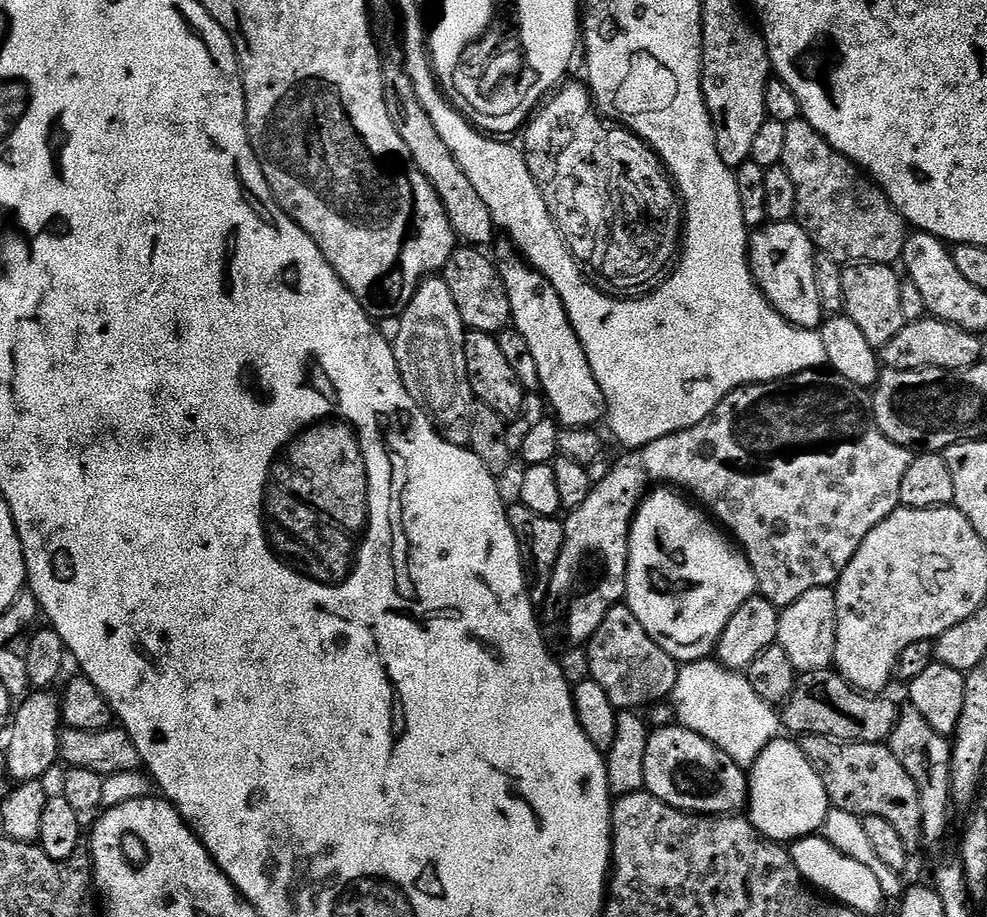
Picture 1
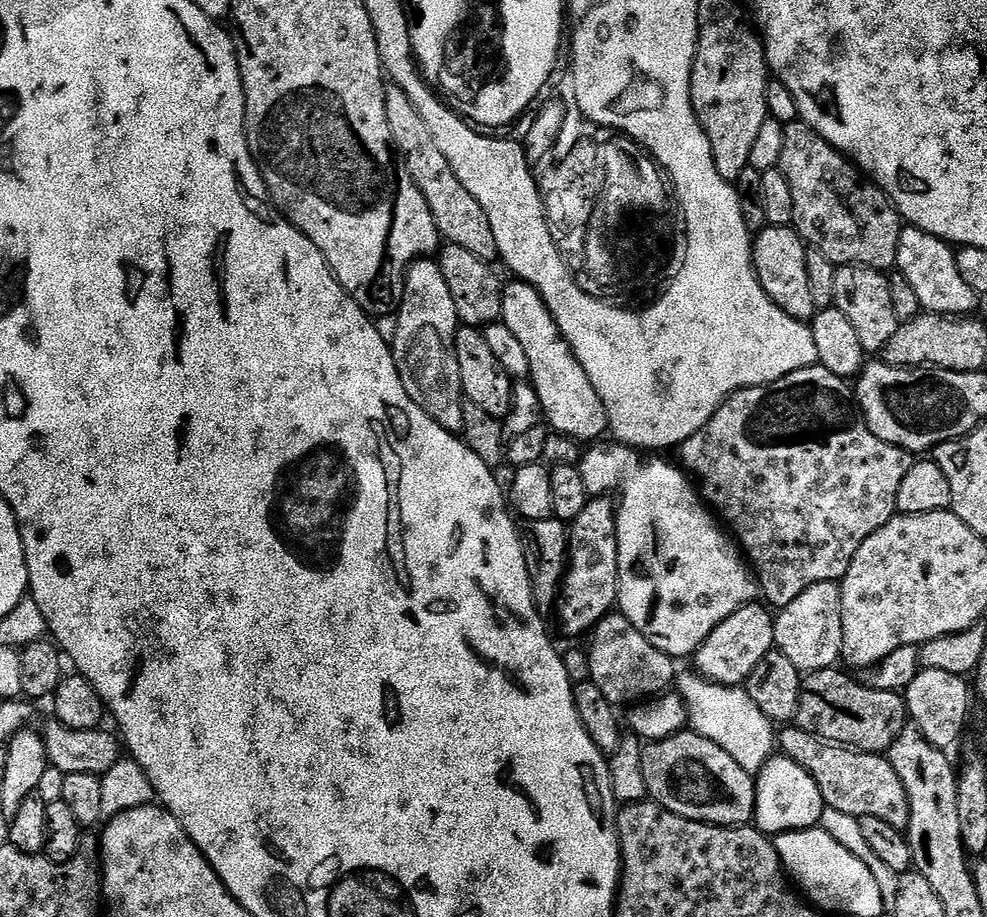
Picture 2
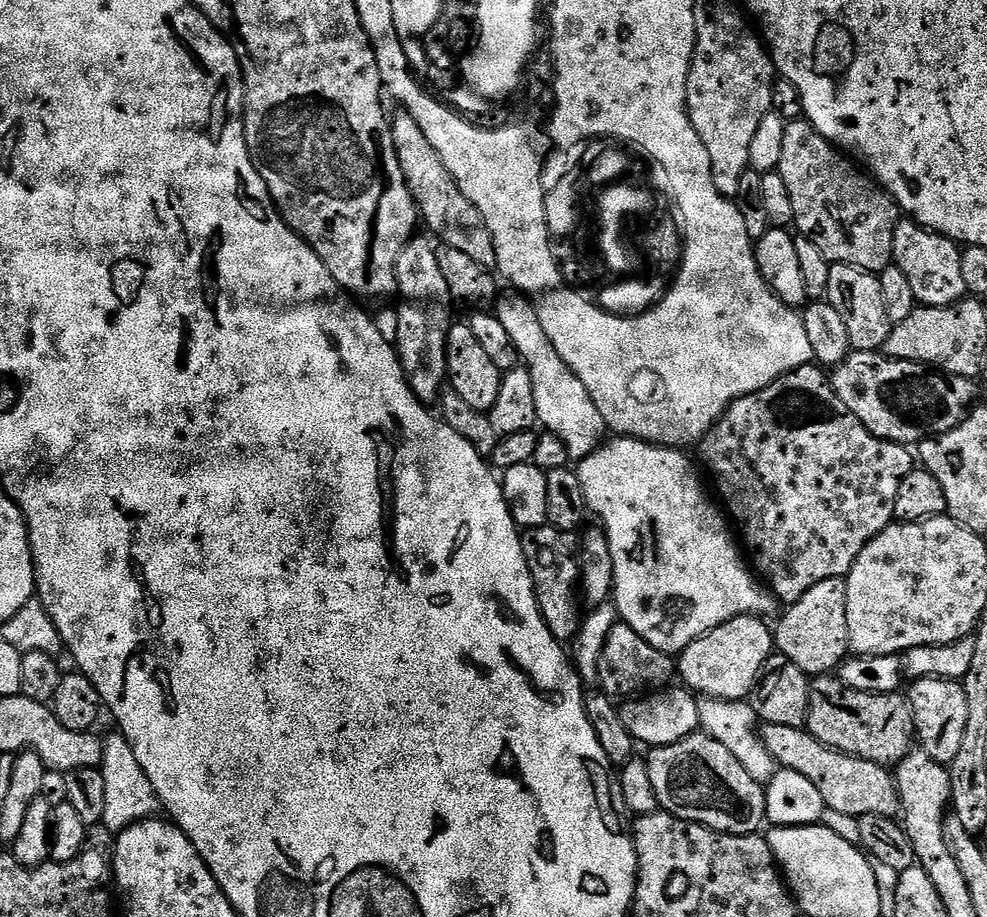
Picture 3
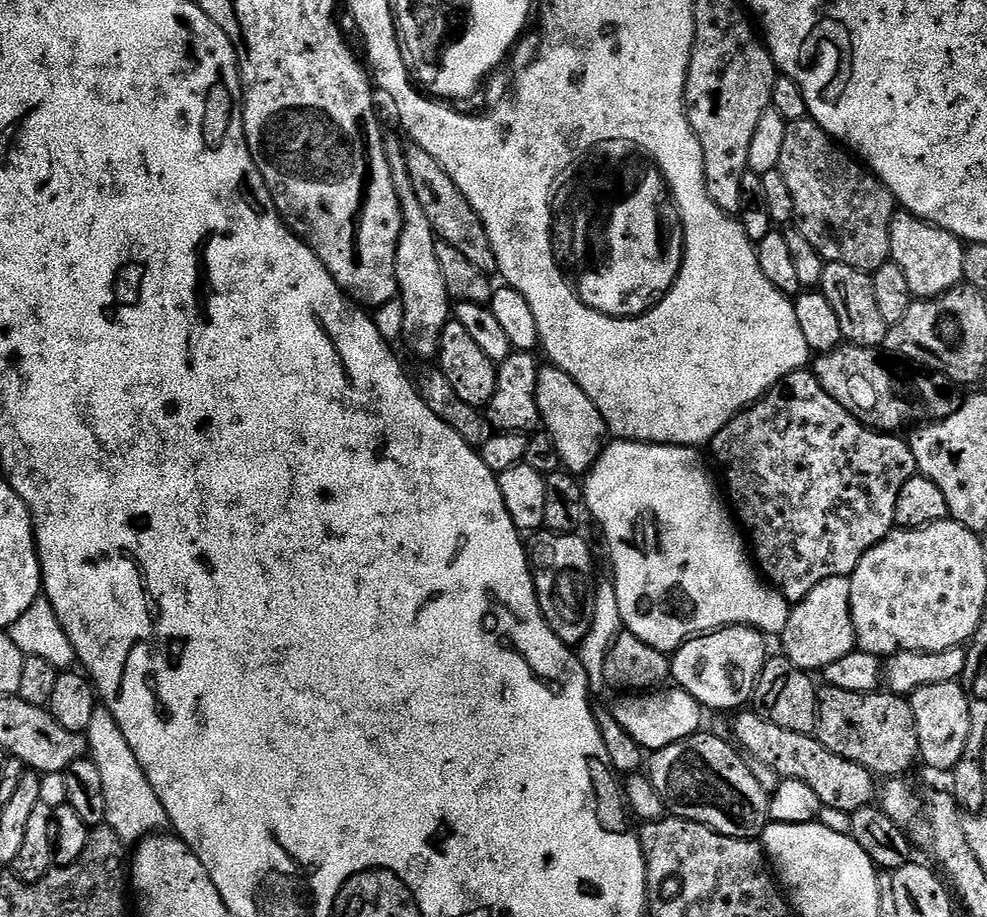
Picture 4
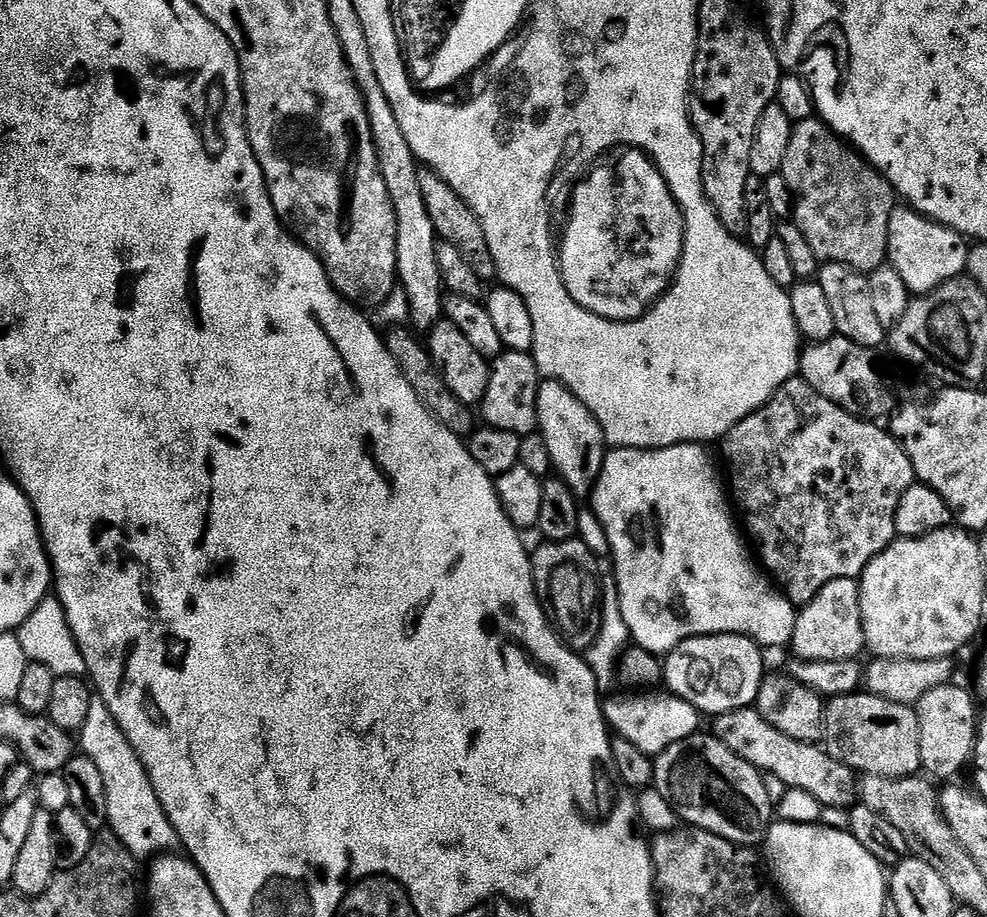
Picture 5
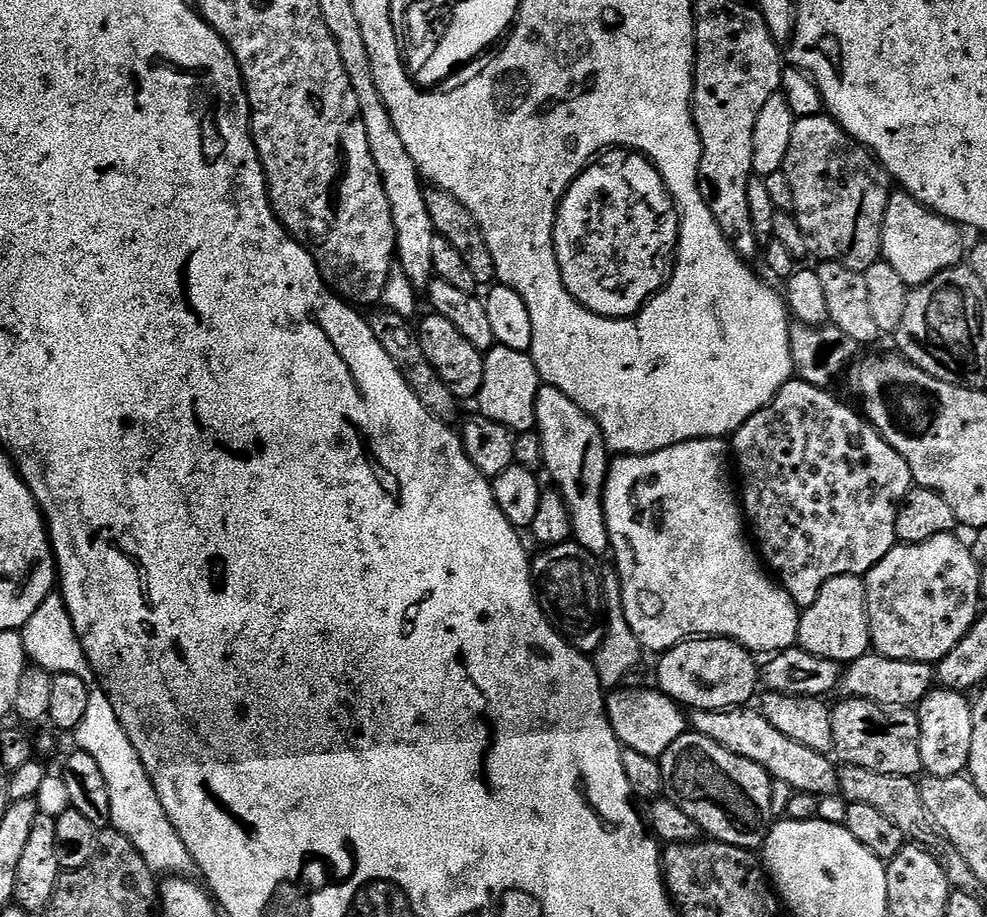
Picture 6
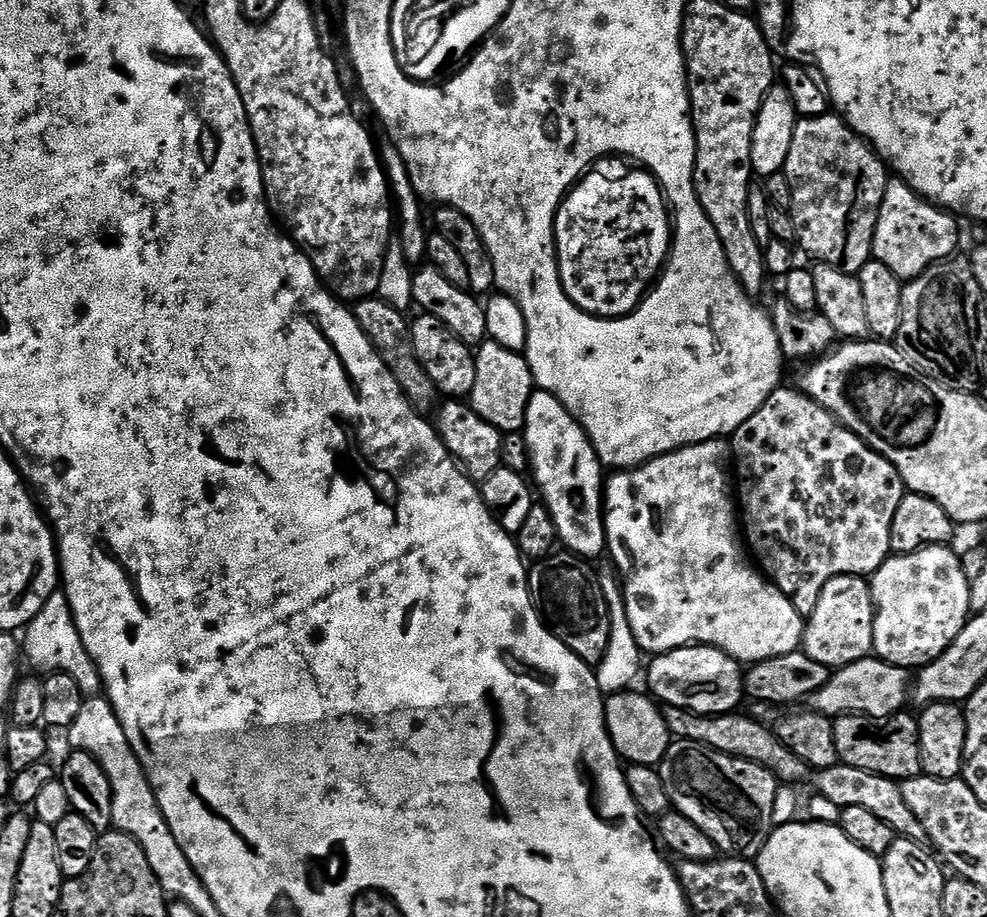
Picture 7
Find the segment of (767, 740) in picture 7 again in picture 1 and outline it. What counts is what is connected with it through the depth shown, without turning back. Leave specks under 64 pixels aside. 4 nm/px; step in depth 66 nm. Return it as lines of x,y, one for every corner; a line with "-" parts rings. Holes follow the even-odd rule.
805,736
799,741
804,756
812,763
822,786
826,788
828,802
832,808
846,810
858,817
873,816
882,818
898,830
902,842
909,850
915,849
922,840
922,804
918,802
918,790
913,779
902,770
902,764
894,758
891,748
883,744
845,744
827,736

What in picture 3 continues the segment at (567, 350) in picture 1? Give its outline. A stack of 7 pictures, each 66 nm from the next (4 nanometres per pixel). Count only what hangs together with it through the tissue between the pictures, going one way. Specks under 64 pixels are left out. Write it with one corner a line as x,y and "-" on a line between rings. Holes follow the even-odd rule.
501,295
494,305
494,314
506,326
510,338
514,338
514,346
518,350
521,361
530,370
530,378
534,378
534,406
536,418
541,429
554,433
568,451
569,461
584,460
595,448
605,443
608,427
598,414
598,406
594,406
594,398
582,386
582,378
566,366
562,354
554,350
542,322
538,320
535,303
527,295

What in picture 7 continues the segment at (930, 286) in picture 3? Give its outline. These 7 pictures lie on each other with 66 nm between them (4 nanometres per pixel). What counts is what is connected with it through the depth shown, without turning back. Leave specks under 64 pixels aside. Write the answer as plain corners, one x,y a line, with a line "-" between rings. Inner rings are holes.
899,178
889,179
886,194
882,198
882,206
878,214
878,226
874,230
874,246
872,255
882,266
894,270
894,274
901,282
917,280
928,268
941,264
944,260
953,259
957,255
956,247
960,244
960,224
953,213
945,212
918,195
905,180

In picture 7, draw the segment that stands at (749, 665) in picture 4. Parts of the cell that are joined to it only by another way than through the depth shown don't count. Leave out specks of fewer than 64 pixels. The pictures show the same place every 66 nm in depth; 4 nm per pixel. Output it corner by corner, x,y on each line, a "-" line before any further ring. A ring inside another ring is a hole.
693,644
653,655
651,660
652,665
646,668
646,688
661,705
685,708
687,712
703,716
722,716
735,713
740,700
745,699
745,669
739,660
722,650
705,644

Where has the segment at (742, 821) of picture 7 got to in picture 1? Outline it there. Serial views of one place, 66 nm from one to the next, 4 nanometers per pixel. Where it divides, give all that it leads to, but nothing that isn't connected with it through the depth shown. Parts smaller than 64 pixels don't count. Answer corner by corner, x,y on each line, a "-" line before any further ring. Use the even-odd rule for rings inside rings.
673,726
653,731
646,746
645,789
666,806
677,808
679,812
690,812
693,816
731,816
745,811
748,803
748,777
745,769
740,768
722,750
718,750
706,738
694,734
694,730

